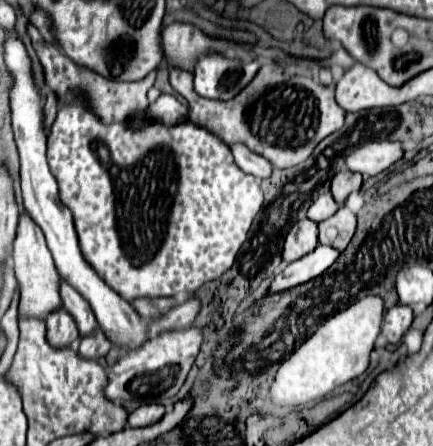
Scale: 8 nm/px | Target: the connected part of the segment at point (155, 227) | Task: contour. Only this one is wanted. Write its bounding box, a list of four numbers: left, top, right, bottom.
[47,90,263,302]

